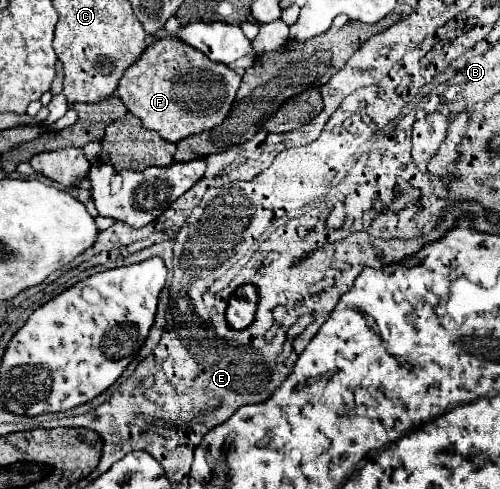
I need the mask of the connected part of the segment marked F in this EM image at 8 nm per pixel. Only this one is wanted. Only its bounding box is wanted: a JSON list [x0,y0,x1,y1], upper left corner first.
[115,37,241,143]

